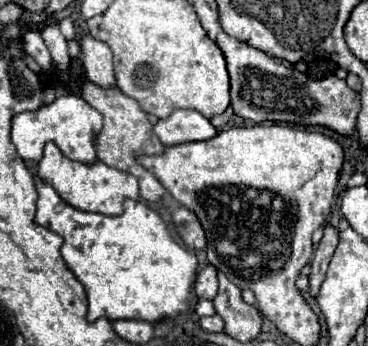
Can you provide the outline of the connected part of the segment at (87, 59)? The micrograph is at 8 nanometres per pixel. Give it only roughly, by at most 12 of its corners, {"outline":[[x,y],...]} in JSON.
{"outline":[[84,36],[80,58],[88,80],[116,88],[112,52]]}

